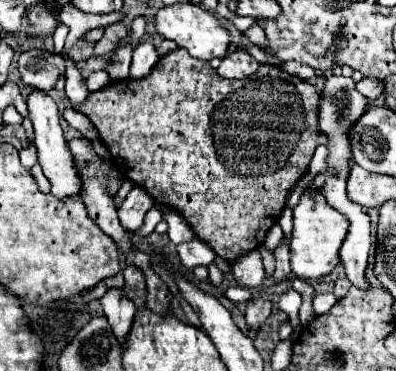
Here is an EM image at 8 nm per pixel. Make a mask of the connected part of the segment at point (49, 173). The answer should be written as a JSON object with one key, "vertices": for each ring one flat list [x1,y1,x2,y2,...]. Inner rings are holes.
{"vertices":[[32,90,30,98,28,98,28,110,30,110,30,120,34,124,34,134,36,134,34,146,38,148,38,164,42,166,42,172,44,172,44,176,50,182,50,194,56,196,56,198,74,198,74,196,80,196,82,180,80,180,78,168,74,164,74,158,70,156,66,140,62,136,60,114,58,114,56,102,52,98,48,98,46,92]]}

